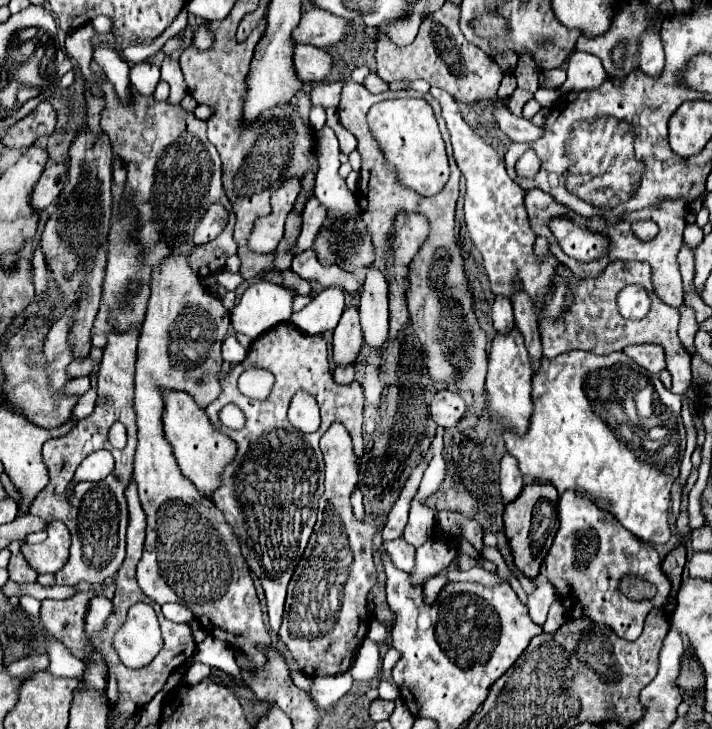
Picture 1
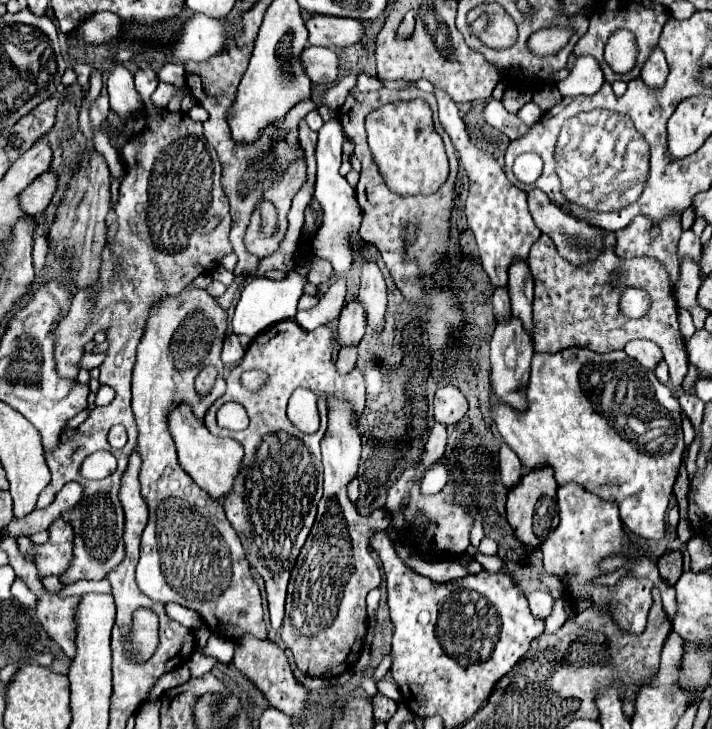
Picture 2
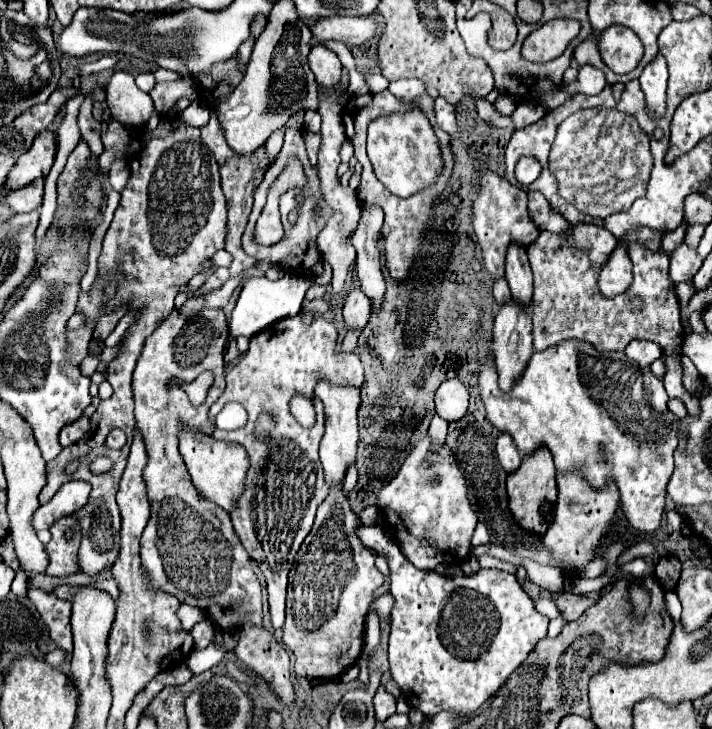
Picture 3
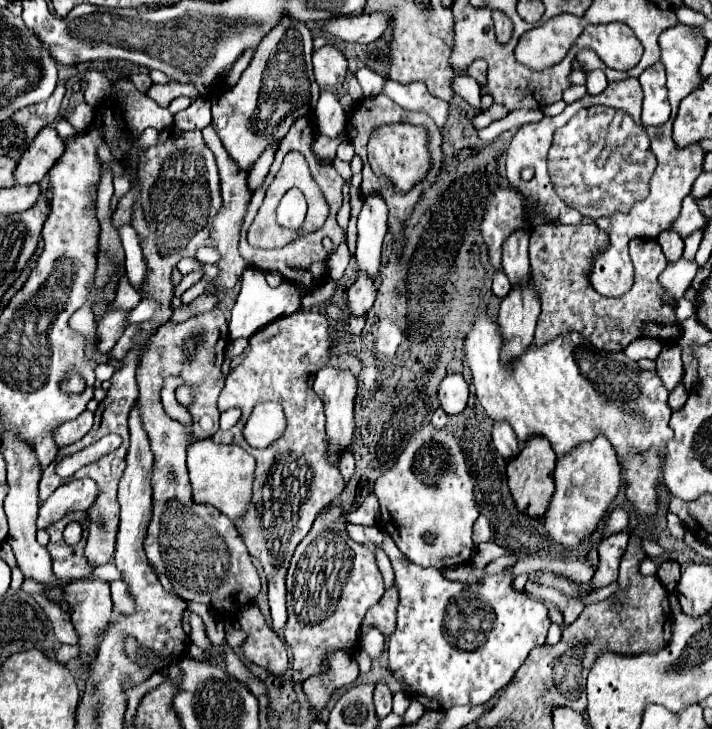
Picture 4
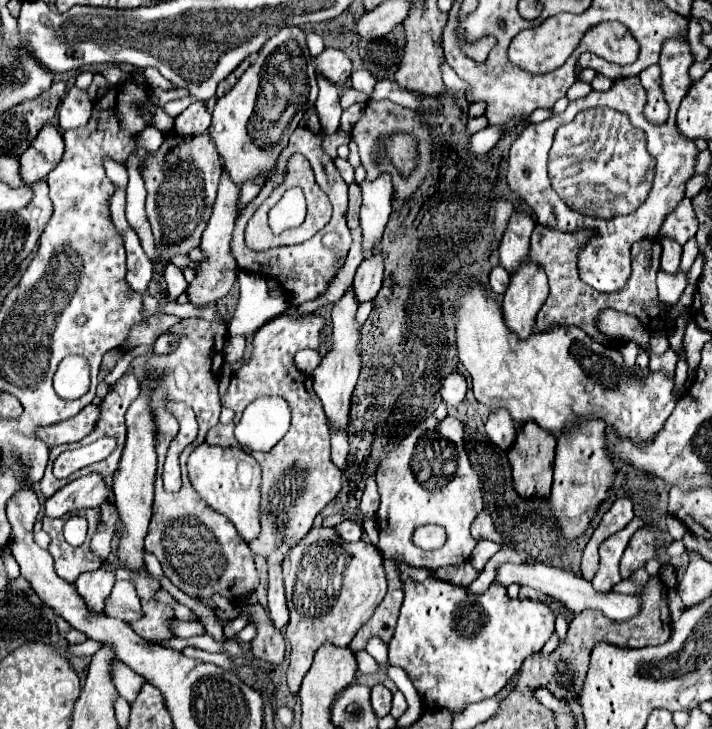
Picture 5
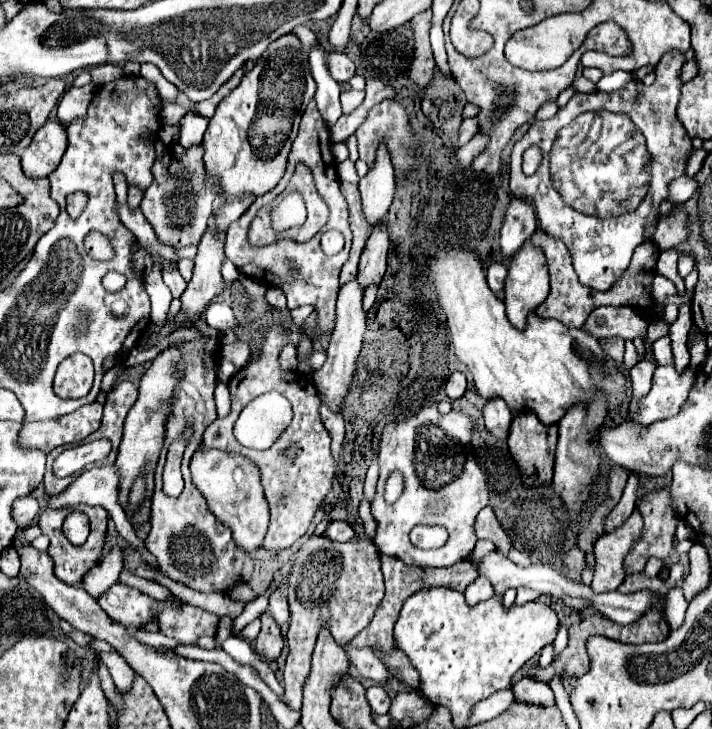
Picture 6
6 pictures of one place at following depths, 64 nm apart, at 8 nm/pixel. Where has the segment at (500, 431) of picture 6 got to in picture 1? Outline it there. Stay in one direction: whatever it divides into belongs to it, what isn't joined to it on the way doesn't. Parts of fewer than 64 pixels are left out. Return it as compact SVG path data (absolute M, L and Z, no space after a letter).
M506 454L502 458L502 470L500 470L502 504L510 504L512 500L516 500L520 496L522 488L524 488L524 482L522 482L522 474L518 470L518 464L510 454Z

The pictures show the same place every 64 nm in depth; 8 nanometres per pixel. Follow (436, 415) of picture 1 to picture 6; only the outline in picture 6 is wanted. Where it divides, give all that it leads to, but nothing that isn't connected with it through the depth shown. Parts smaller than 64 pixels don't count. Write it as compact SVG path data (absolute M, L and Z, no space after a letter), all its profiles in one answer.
M452 372L446 382L446 394L450 400L462 398L466 392L466 376L462 372Z

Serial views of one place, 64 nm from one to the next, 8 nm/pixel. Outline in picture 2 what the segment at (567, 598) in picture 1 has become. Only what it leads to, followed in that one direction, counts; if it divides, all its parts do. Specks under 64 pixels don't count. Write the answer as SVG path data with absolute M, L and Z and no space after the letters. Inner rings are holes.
M566 484L558 488L558 510L560 510L560 524L544 542L542 554L544 554L546 574L556 576L564 584L566 596L570 596L576 602L580 600L590 602L592 608L608 612L612 620L616 620L616 624L620 624L626 632L640 634L646 626L646 616L652 606L650 590L656 586L660 588L660 598L666 614L674 618L676 614L674 588L660 578L656 562L652 562L650 558L640 560L636 556L630 556L630 550L628 550L630 538L622 528L616 504L600 500L598 496L586 492L580 484ZM612 554L628 556L630 560L624 562L624 568L630 568L630 570L614 586L594 584L594 580L602 576L600 562Z

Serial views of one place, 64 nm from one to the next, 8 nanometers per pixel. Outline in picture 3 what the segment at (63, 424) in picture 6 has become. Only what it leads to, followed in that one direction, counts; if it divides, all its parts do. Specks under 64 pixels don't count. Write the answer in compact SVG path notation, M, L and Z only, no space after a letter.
M78 418L76 422L68 424L62 428L60 432L60 444L62 446L68 446L68 444L74 444L76 440L80 440L84 436L84 432L88 432L88 418Z

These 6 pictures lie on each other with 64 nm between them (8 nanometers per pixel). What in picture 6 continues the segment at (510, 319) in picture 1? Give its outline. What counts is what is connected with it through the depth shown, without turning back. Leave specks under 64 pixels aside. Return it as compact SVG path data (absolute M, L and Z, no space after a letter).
M492 264L488 268L488 274L486 274L486 280L488 280L488 286L492 292L500 292L504 288L504 280L506 280L506 266L504 264Z

